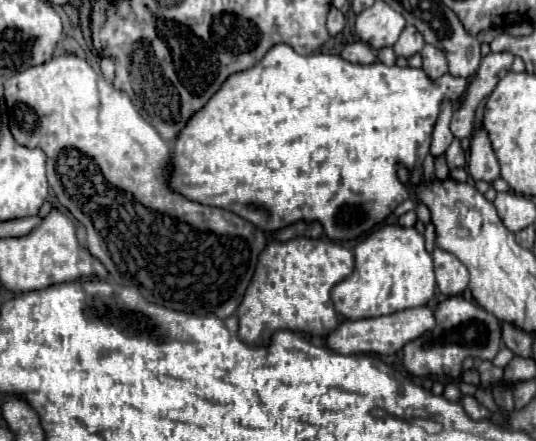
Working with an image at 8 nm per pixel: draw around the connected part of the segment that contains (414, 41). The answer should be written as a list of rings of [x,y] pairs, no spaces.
[[[412,26],[412,34],[408,34],[408,32],[400,34],[398,42],[394,44],[396,56],[404,56],[404,58],[420,52],[422,48],[424,48],[424,38],[422,38],[422,34],[414,26]]]

